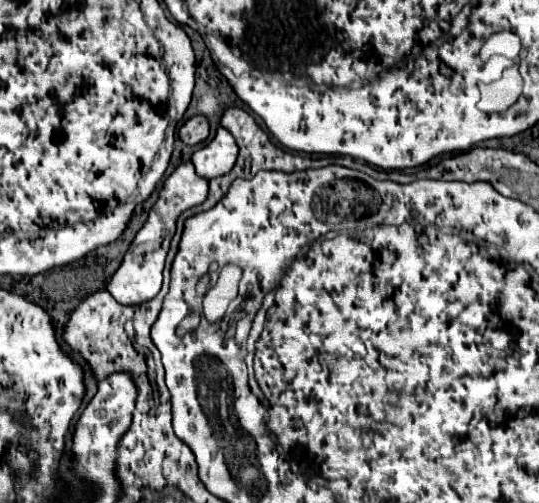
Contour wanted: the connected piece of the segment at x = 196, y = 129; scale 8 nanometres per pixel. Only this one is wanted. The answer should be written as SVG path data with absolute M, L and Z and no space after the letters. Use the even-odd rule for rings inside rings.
M195 115L195 117L187 119L179 129L179 139L185 145L203 143L207 139L207 135L209 135L209 123L203 115Z

